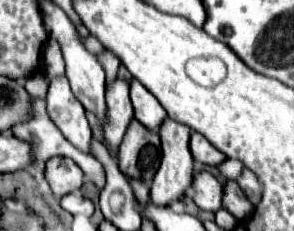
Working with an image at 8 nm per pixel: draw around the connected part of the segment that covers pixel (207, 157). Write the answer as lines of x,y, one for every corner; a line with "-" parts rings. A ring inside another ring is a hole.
191,132
191,154
197,162
207,164
207,166
219,166
227,156
219,152
205,136
199,132

